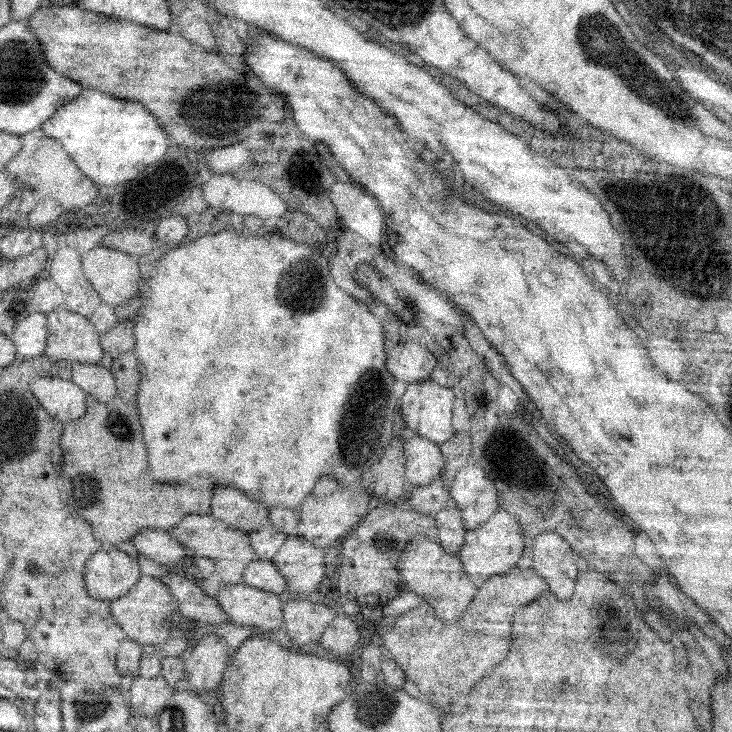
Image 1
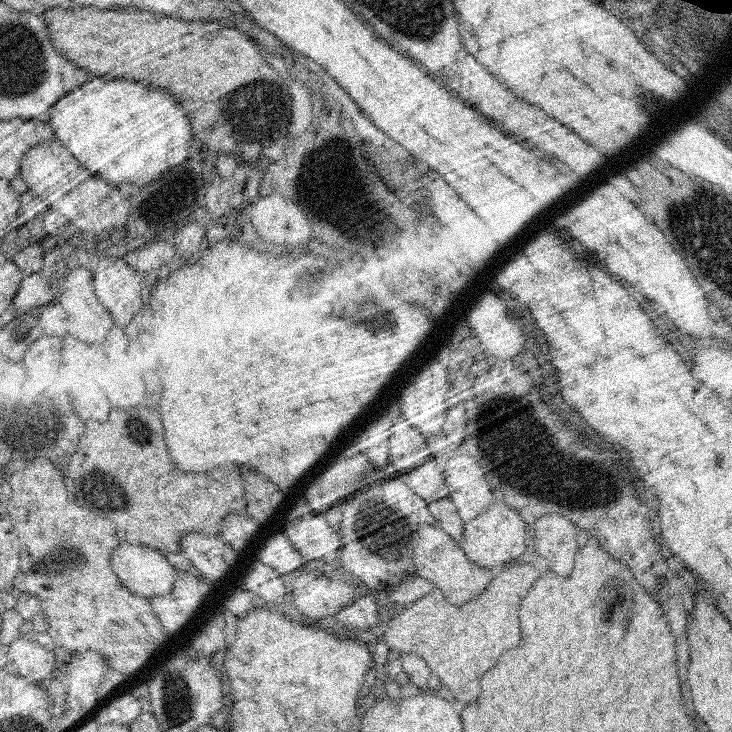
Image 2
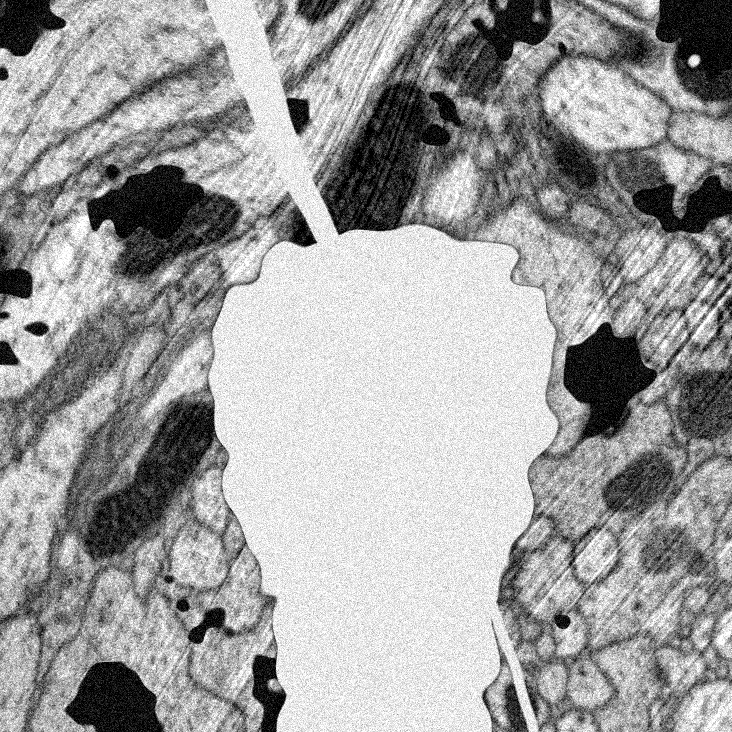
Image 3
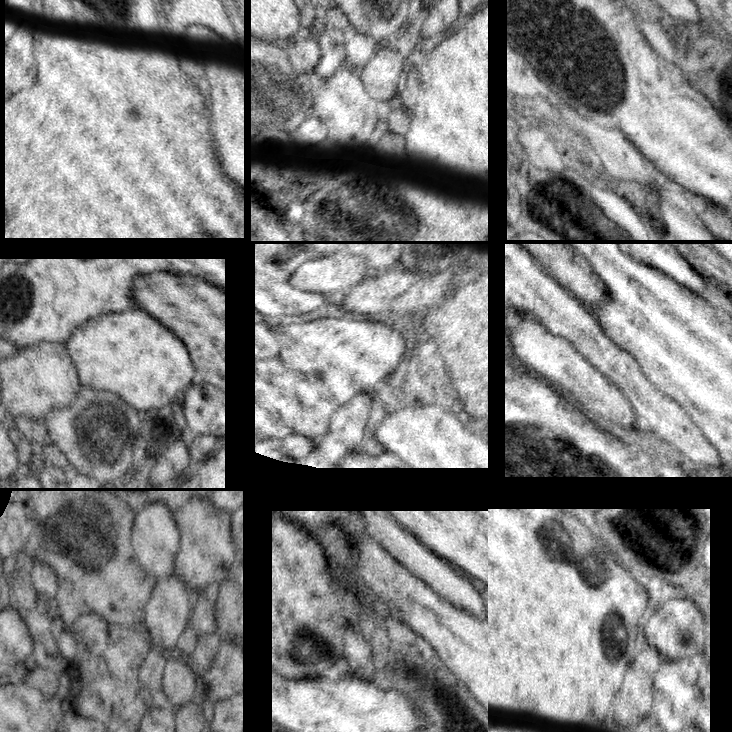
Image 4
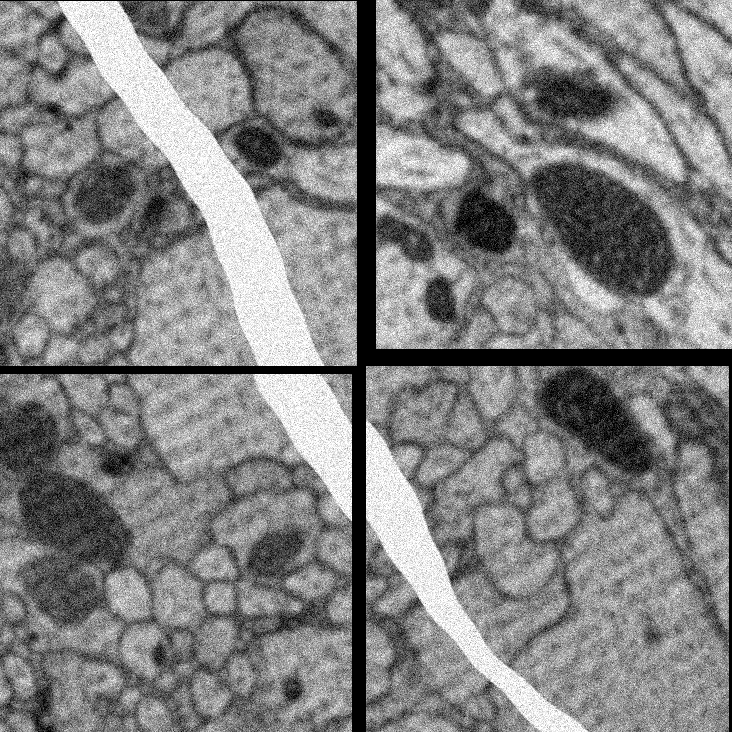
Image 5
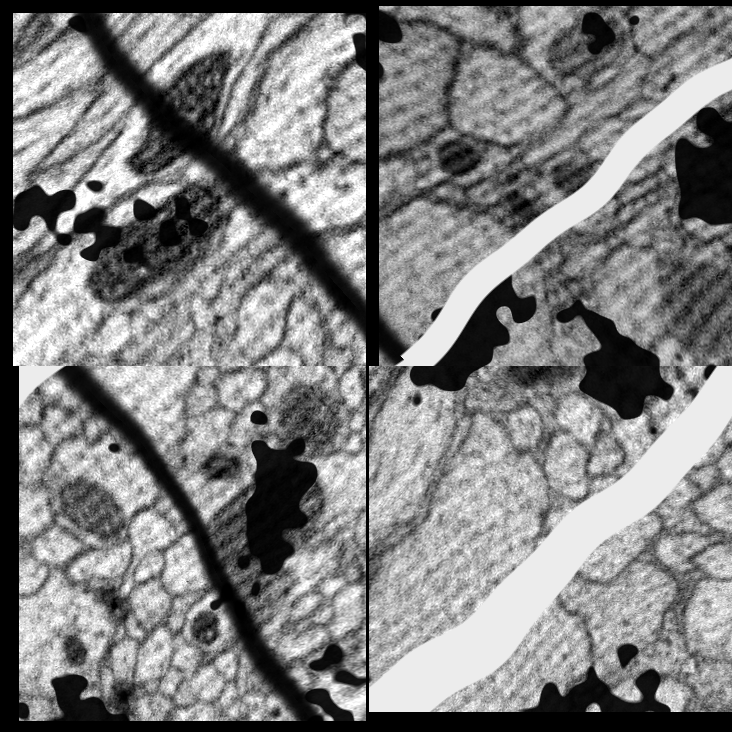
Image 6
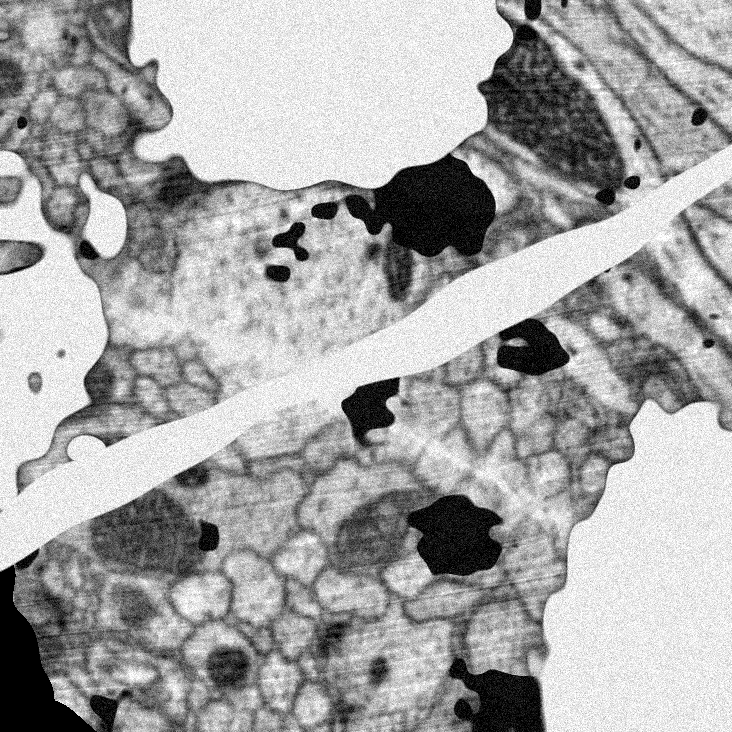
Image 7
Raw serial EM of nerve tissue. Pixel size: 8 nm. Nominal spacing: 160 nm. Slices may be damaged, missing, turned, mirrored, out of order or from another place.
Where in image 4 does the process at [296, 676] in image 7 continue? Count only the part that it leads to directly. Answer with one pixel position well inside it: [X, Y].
[230, 673]

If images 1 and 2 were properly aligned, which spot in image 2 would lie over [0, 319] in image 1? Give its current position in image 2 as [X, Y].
[1, 339]

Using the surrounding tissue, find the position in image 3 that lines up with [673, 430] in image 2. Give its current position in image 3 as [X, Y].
[55, 479]

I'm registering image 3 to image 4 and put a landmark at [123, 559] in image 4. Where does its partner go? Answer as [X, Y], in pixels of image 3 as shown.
[613, 573]

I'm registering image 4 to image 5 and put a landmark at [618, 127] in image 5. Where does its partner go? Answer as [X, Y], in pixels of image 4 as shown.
[593, 396]

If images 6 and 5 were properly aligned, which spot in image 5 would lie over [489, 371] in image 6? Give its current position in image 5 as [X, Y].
[630, 423]

